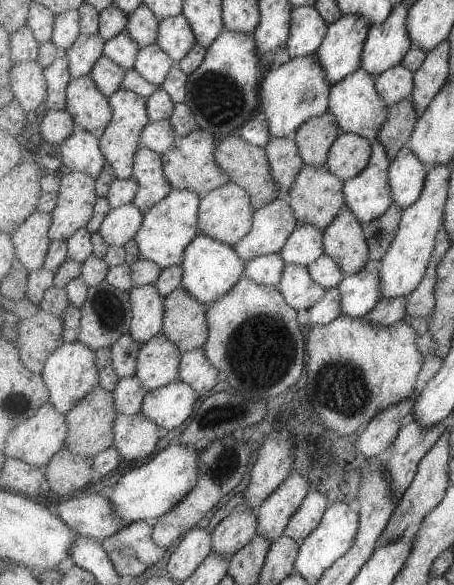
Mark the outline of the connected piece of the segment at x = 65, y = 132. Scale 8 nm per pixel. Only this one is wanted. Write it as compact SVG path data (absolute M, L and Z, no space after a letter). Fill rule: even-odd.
M47 110L40 123L40 136L49 145L60 147L77 129L69 111Z

